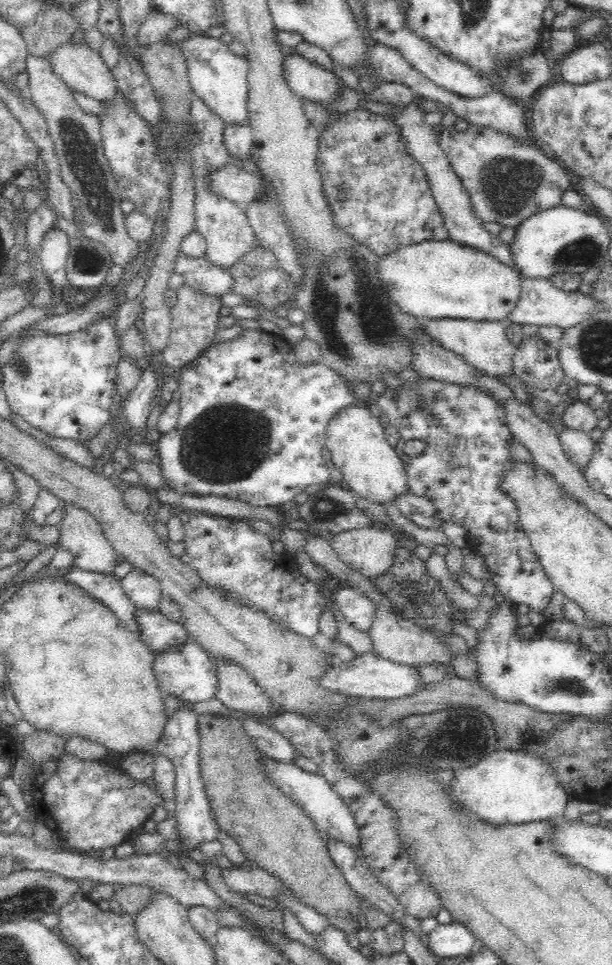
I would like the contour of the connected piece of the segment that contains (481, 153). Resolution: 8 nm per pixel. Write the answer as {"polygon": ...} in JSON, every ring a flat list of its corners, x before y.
{"polygon":[[470,125,466,132,458,132,450,126,439,134,438,139,453,171,460,177,461,183,470,195,475,215,483,222,516,229,530,216,560,205,560,196,572,188,572,178,568,169,536,141,534,145,526,145,492,127,478,125]]}

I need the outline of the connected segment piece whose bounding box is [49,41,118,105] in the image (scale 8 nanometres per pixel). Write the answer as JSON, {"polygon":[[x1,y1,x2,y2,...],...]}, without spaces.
{"polygon":[[68,41,61,44,50,56,49,63,54,72,67,86,90,98,96,99,100,104,111,103,117,95,118,88,115,83,112,71,106,67,99,53,92,51,86,43,73,44]]}

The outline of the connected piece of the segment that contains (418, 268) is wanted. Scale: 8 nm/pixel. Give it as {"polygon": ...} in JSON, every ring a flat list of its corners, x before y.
{"polygon":[[452,240,424,241,400,248,380,260,380,280,390,299,419,320,451,318,502,321,521,294,522,276,515,268,473,247]]}

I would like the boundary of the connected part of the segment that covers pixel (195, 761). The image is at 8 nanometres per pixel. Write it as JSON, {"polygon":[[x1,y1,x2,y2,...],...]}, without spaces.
{"polygon":[[190,704,182,705,169,717,164,734,156,746,156,753,168,757,175,767,175,819,184,850,195,850,202,842,218,840,219,828,212,818,208,797,199,770,198,713]]}

